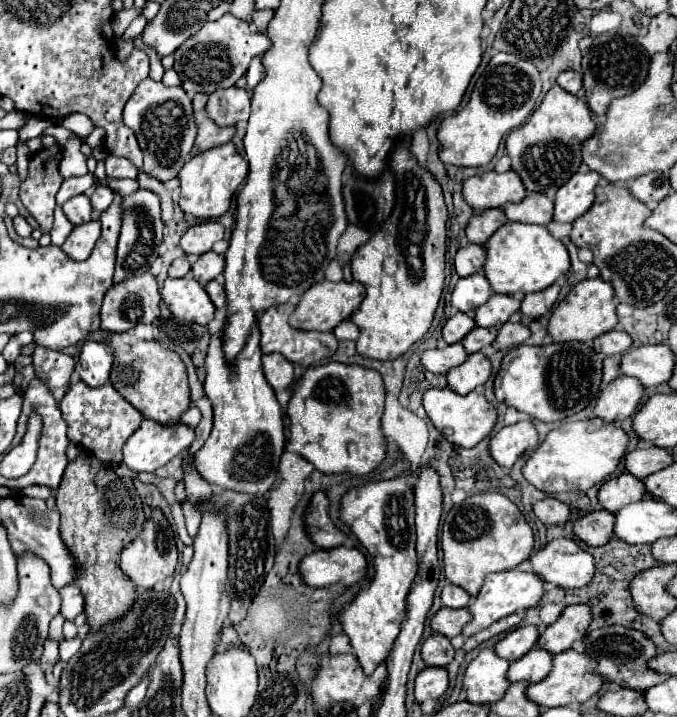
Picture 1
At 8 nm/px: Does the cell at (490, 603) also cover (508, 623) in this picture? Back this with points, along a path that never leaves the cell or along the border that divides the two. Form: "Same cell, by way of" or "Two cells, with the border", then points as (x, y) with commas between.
Two cells, with the border (467, 638), (488, 628), (497, 620), (515, 614)

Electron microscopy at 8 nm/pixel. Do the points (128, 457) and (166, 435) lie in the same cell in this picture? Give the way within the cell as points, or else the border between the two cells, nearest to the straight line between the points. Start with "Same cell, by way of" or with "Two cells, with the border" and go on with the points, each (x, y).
Same cell, by way of (139, 457)

